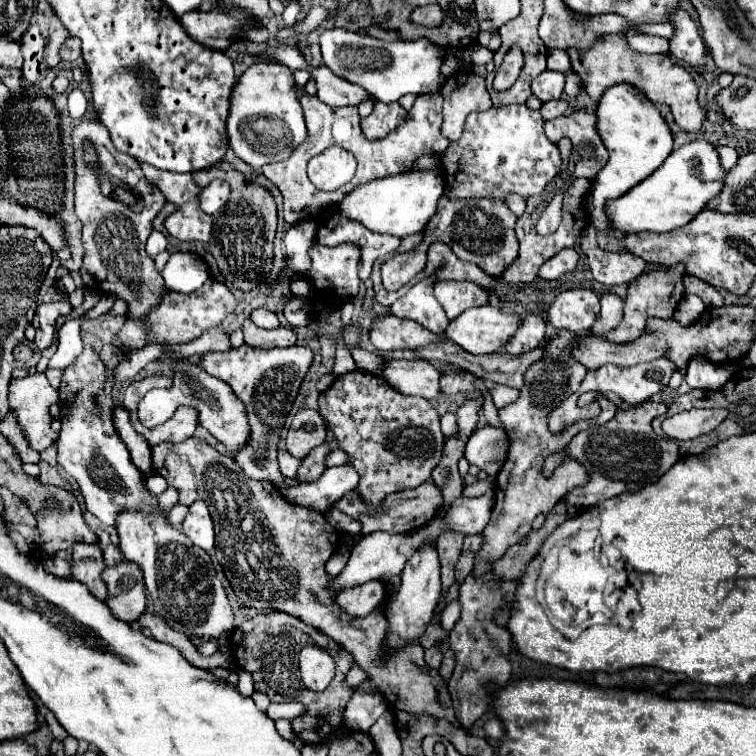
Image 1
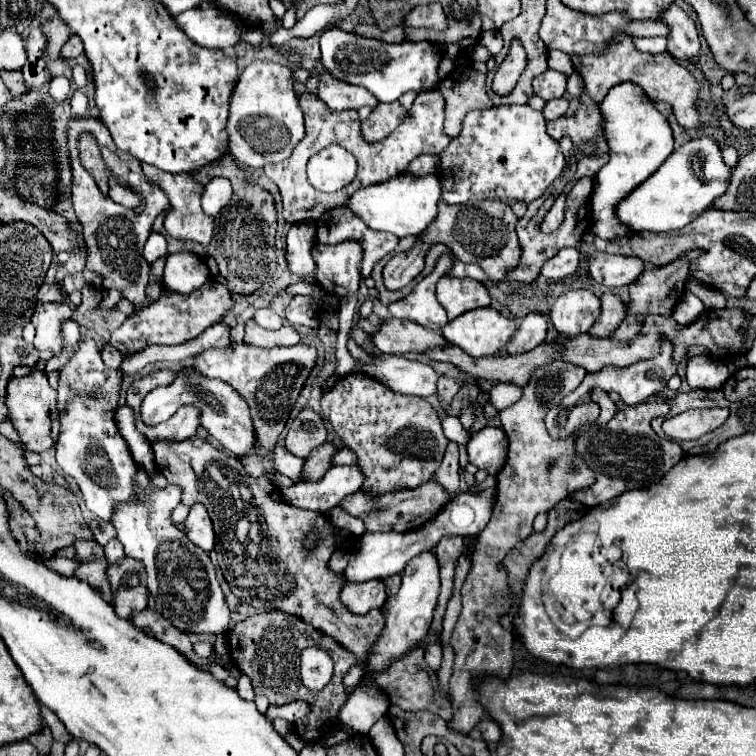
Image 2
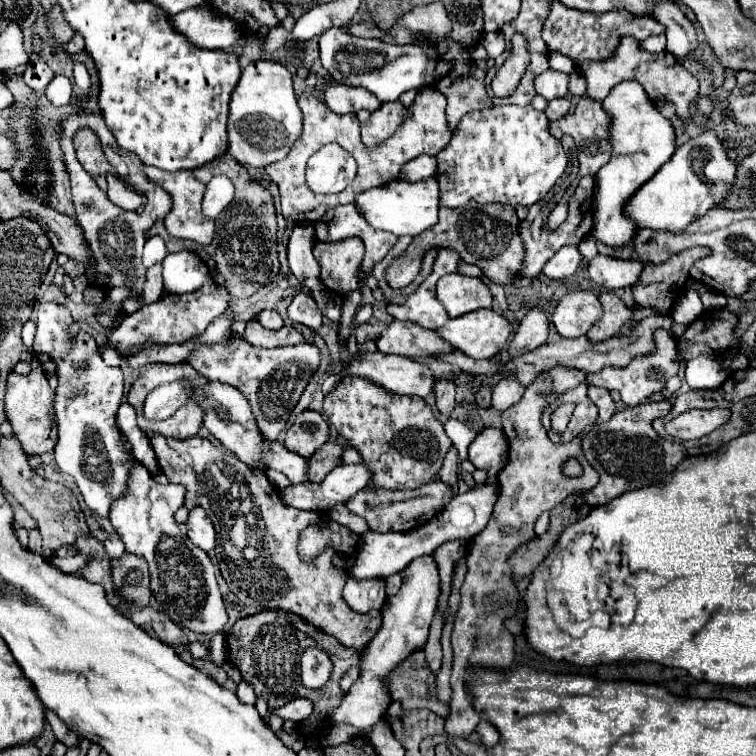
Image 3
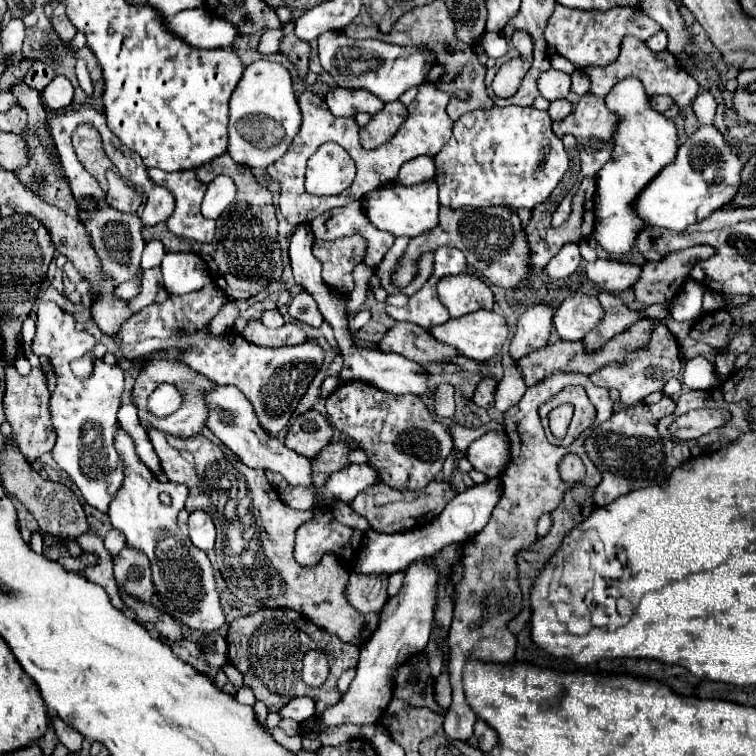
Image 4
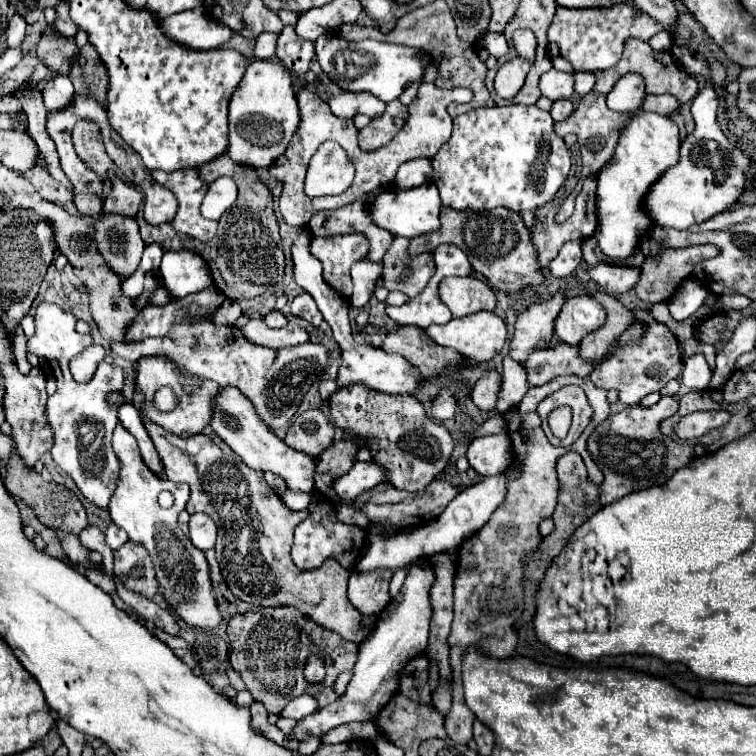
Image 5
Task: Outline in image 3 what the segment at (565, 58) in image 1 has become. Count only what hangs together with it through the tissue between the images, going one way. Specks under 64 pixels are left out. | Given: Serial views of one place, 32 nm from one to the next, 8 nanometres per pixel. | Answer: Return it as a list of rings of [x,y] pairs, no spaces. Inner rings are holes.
[[[552,52],[552,54],[550,54],[550,68],[560,70],[560,72],[564,72],[564,74],[572,74],[576,66],[574,66],[572,60],[568,60],[563,54]]]

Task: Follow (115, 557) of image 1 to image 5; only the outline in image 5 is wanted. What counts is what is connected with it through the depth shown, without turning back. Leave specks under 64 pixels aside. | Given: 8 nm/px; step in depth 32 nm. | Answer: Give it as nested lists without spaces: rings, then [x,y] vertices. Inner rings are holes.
[[[110,522],[108,528],[106,528],[106,542],[108,542],[108,546],[110,546],[112,550],[116,550],[116,548],[120,548],[126,540],[128,540],[126,532],[120,530],[120,528],[116,528],[116,524]]]

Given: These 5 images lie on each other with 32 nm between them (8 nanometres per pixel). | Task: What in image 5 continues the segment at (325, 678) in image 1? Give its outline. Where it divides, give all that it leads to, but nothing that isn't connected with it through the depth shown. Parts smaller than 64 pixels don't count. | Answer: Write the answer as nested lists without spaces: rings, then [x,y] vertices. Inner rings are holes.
[[[310,656],[308,662],[306,662],[306,668],[304,668],[304,676],[308,682],[312,684],[318,684],[320,680],[324,680],[326,672],[324,672],[324,662],[320,660],[320,656]]]

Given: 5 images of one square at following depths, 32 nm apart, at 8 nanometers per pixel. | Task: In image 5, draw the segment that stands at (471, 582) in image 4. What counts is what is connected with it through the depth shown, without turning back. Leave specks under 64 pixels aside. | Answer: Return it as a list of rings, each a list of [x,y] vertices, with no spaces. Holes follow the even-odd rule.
[[[560,376],[544,386],[530,388],[522,402],[510,410],[508,414],[508,434],[514,442],[514,432],[518,430],[526,444],[516,444],[514,442],[514,456],[516,462],[522,466],[520,478],[512,480],[506,500],[496,508],[488,524],[464,540],[458,546],[456,558],[458,558],[458,572],[454,576],[454,622],[452,622],[452,632],[448,638],[450,644],[450,662],[454,670],[454,688],[452,688],[452,710],[446,716],[446,732],[452,742],[456,744],[468,744],[472,740],[472,722],[474,714],[462,700],[462,684],[460,684],[460,664],[462,664],[462,654],[466,652],[468,646],[476,644],[478,648],[484,650],[484,654],[494,656],[494,658],[510,658],[516,648],[518,632],[514,630],[514,622],[522,616],[524,612],[524,572],[526,572],[526,562],[524,556],[530,556],[536,552],[540,546],[540,522],[544,518],[550,518],[554,508],[556,508],[556,498],[558,498],[558,476],[556,476],[556,462],[562,454],[574,450],[584,458],[584,464],[588,468],[588,476],[594,484],[602,484],[604,474],[600,472],[598,464],[592,460],[590,452],[587,451],[587,440],[600,422],[604,422],[610,414],[610,404],[606,400],[606,392],[598,390],[588,378],[578,378],[578,376]],[[576,384],[580,386],[594,410],[592,422],[583,431],[580,437],[568,448],[552,448],[548,442],[542,426],[540,426],[540,416],[538,416],[538,404],[552,392]]]

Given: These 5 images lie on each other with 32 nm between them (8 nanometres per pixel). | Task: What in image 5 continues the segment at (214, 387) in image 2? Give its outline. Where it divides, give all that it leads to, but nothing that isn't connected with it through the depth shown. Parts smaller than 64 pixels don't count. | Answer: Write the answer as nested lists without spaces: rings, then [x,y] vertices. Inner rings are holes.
[[[162,387],[155,394],[154,405],[156,408],[160,408],[160,412],[168,412],[168,410],[172,410],[172,408],[176,407],[177,403],[178,398],[174,392],[172,392],[171,388]],[[222,388],[216,396],[216,412],[212,418],[212,428],[216,434],[242,458],[242,462],[254,470],[270,470],[278,474],[290,490],[296,492],[314,492],[314,472],[316,472],[316,460],[304,452],[298,452],[284,444],[258,416],[254,404],[250,404],[244,394],[240,394],[236,388]]]

